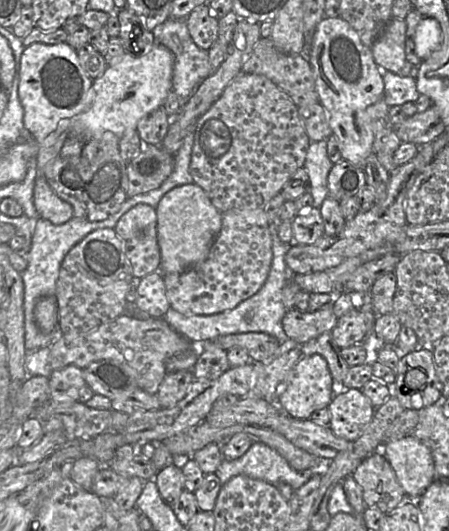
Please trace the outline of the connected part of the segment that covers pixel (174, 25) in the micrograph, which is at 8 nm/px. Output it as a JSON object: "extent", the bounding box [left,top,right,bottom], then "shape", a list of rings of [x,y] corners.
{"extent":[153,18,213,109],"shape":[[[168,18],[153,34],[155,43],[167,47],[174,56],[172,84],[181,109],[199,84],[213,73],[208,50],[194,43],[186,19]]]}

